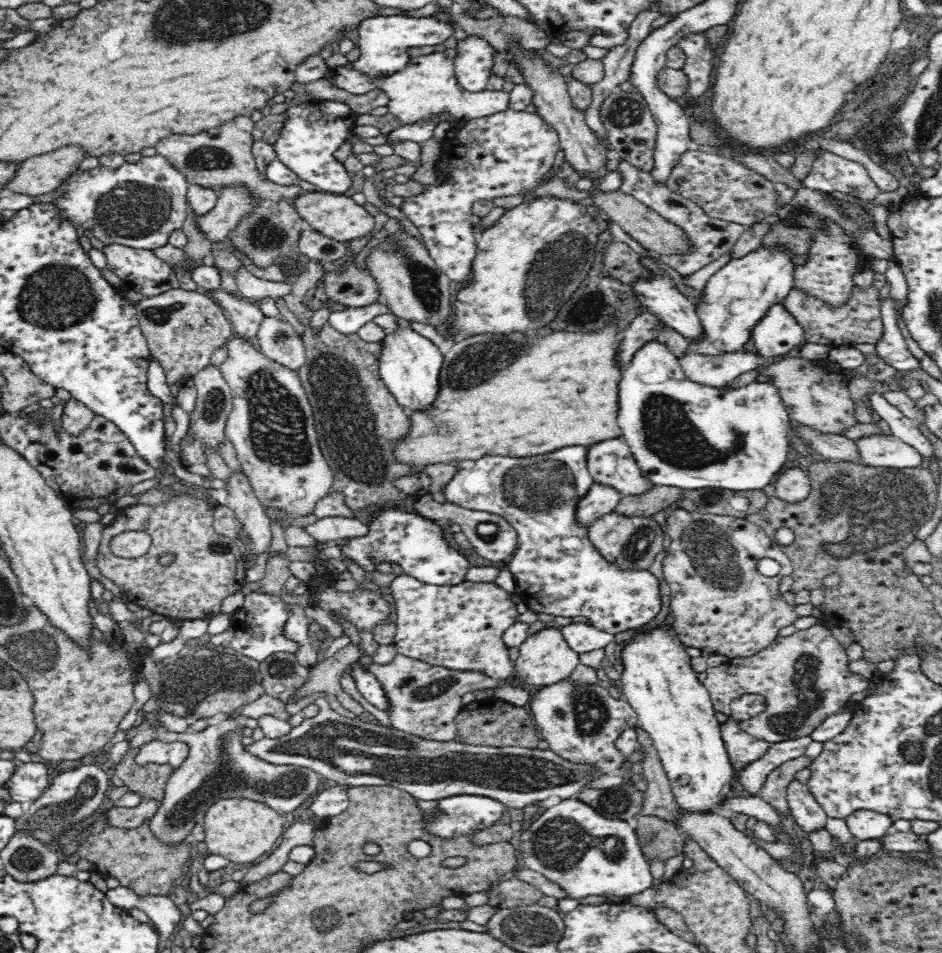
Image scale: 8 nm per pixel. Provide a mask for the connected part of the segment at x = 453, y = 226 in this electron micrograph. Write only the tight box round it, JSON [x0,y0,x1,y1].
[398,110,560,288]

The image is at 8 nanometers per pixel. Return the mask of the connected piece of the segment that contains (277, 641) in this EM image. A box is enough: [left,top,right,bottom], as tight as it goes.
[209,590,300,663]

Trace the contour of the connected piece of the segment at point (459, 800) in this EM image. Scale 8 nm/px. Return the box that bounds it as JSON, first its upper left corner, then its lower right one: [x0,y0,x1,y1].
[420,794,506,840]

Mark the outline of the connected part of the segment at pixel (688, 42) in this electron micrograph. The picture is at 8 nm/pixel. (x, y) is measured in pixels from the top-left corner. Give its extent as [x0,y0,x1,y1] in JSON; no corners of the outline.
[678,33,715,98]

